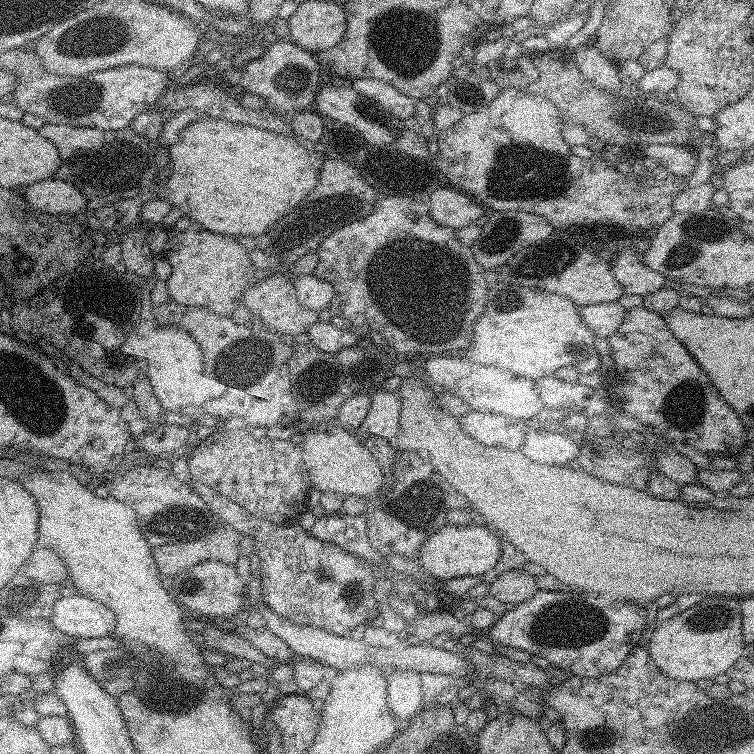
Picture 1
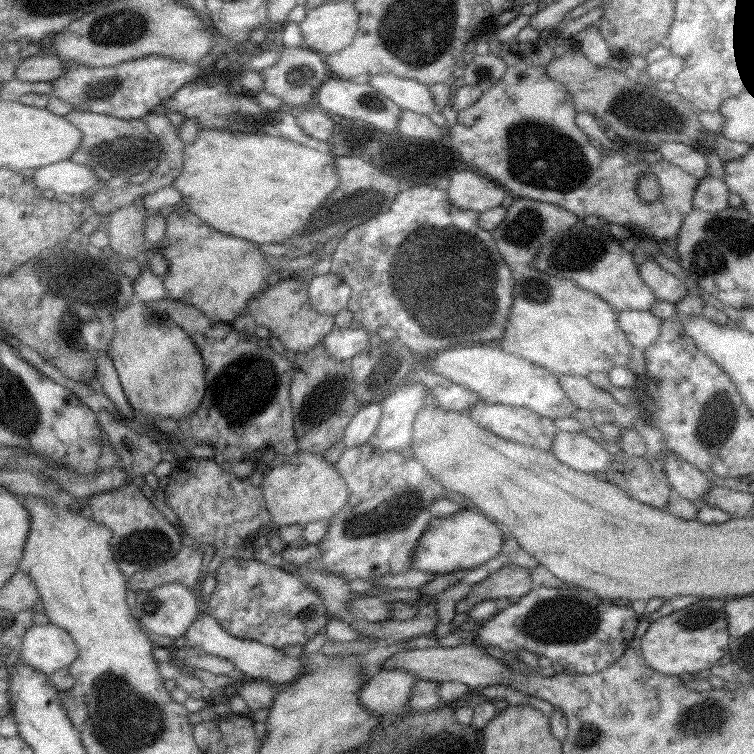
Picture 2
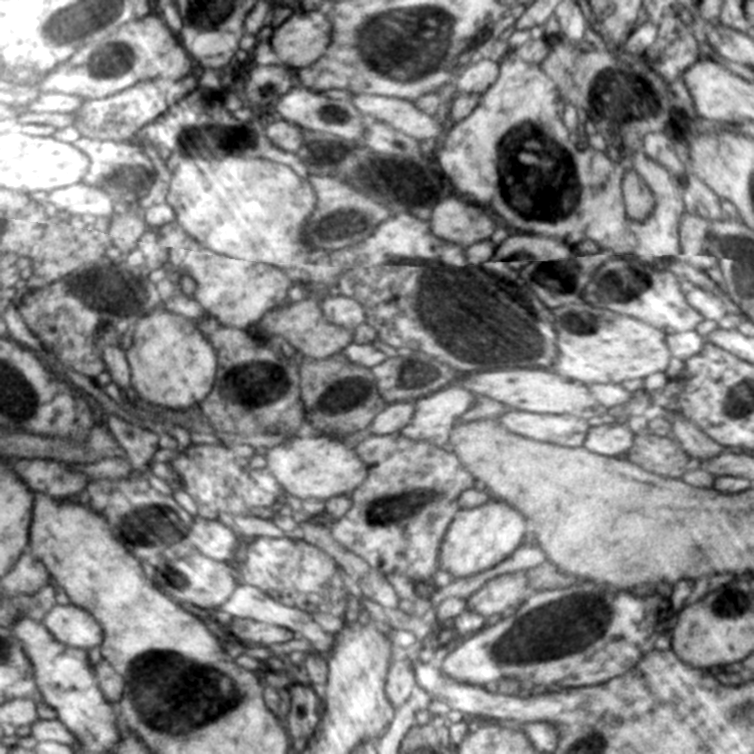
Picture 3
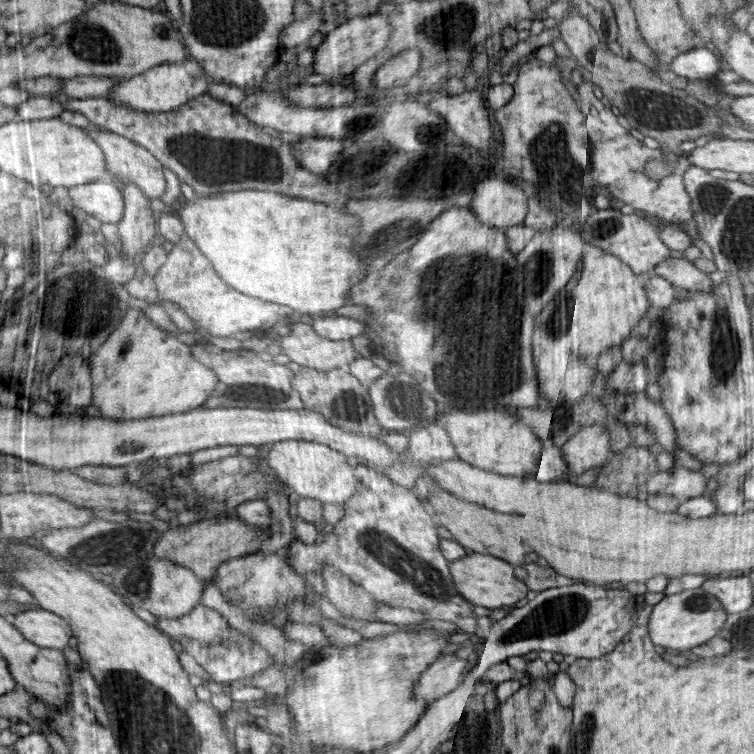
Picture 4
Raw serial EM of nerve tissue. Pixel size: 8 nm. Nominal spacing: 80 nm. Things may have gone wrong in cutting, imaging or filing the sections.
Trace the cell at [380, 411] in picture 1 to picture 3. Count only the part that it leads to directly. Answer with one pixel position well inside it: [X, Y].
[438, 409]

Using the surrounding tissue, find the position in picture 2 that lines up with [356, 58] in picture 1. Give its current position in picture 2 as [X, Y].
[364, 54]

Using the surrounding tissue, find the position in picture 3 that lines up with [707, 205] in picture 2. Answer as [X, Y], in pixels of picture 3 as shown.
[697, 216]

